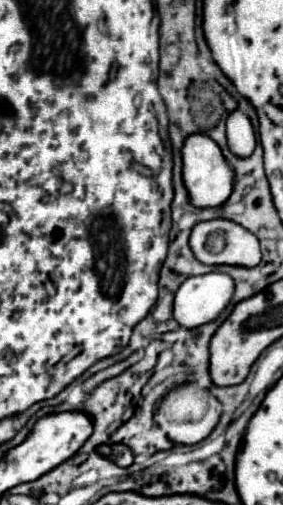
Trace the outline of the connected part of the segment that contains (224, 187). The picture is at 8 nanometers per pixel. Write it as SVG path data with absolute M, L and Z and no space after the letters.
M192 134L186 138L184 148L182 148L182 178L184 178L184 186L190 192L190 202L198 208L214 208L214 206L222 206L222 202L226 202L226 198L230 198L232 190L234 190L234 170L232 166L228 166L226 158L222 156L220 146L208 138L206 134Z

